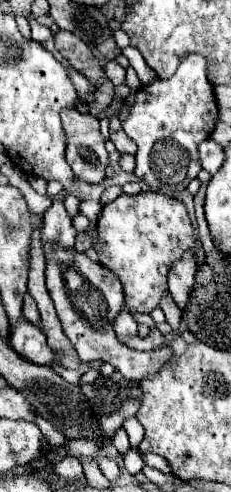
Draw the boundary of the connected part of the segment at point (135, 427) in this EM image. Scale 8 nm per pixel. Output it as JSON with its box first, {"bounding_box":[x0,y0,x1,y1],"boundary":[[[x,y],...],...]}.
{"bounding_box":[123,417,143,447],"boundary":[[[131,417],[131,419],[127,419],[127,421],[123,423],[123,427],[125,427],[127,435],[129,435],[131,447],[137,447],[137,445],[141,443],[141,439],[143,439],[143,427],[141,427],[141,423],[137,421],[137,417]]]}

